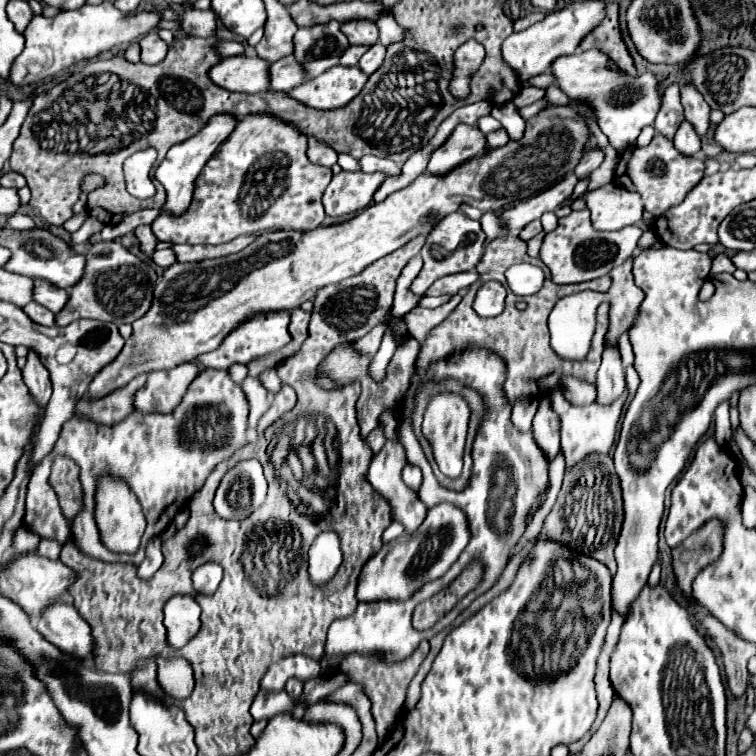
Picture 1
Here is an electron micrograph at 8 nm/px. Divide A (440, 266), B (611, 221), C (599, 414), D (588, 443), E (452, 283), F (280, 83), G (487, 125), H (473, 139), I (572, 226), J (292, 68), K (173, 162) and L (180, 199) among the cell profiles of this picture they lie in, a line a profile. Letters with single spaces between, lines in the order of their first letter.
A
B
C D
E
F J
G
H
I
K L

